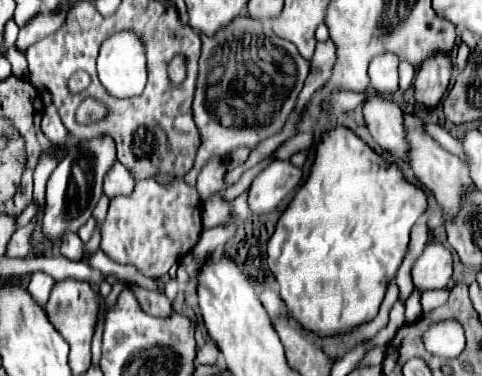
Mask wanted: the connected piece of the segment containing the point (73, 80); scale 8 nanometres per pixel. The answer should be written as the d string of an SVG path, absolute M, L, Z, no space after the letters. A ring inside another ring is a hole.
M77 71L68 81L71 93L79 93L85 90L91 82L90 76L85 71ZM81 79L81 81L79 81Z

